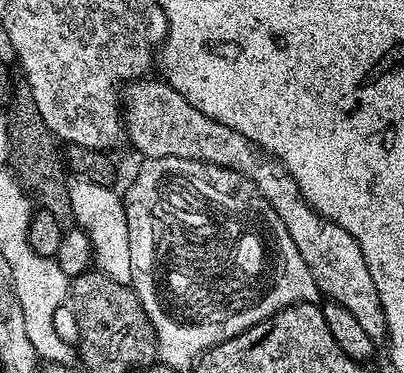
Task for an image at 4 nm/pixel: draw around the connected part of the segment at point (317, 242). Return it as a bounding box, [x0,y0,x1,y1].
[122,78,388,345]

